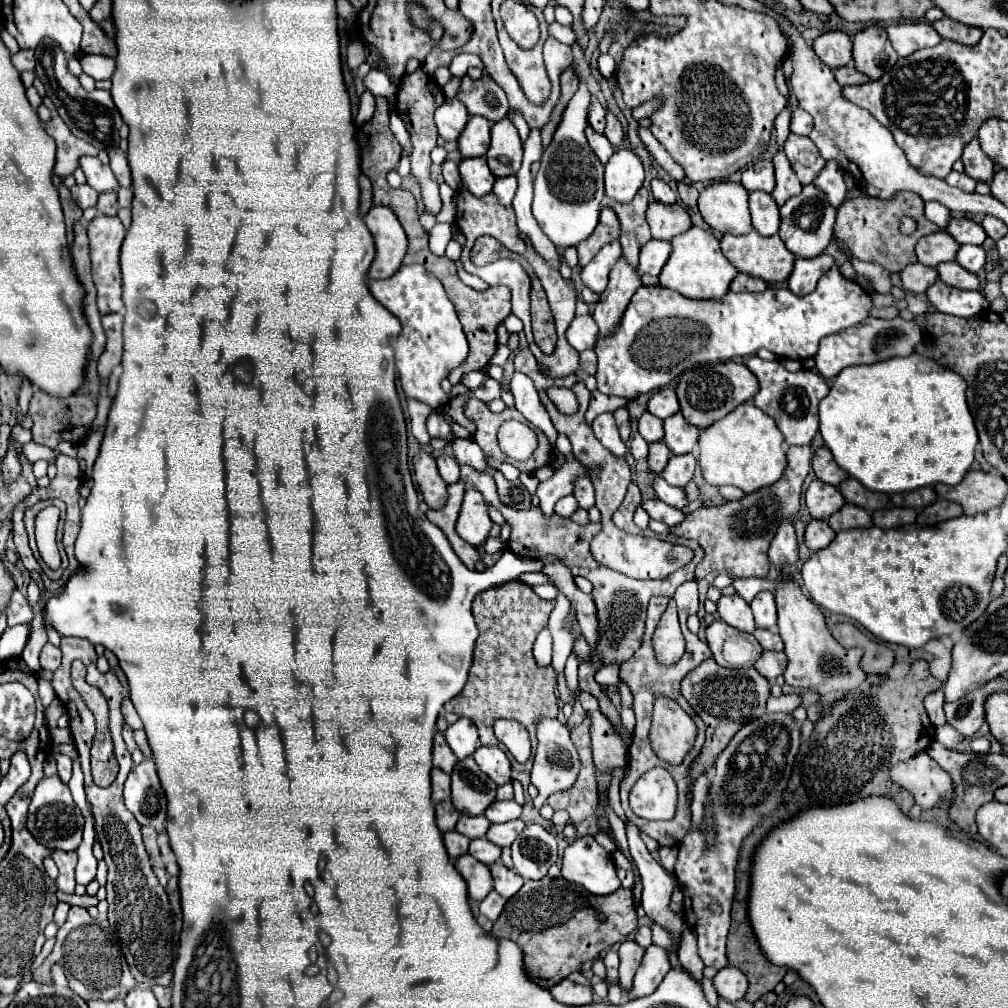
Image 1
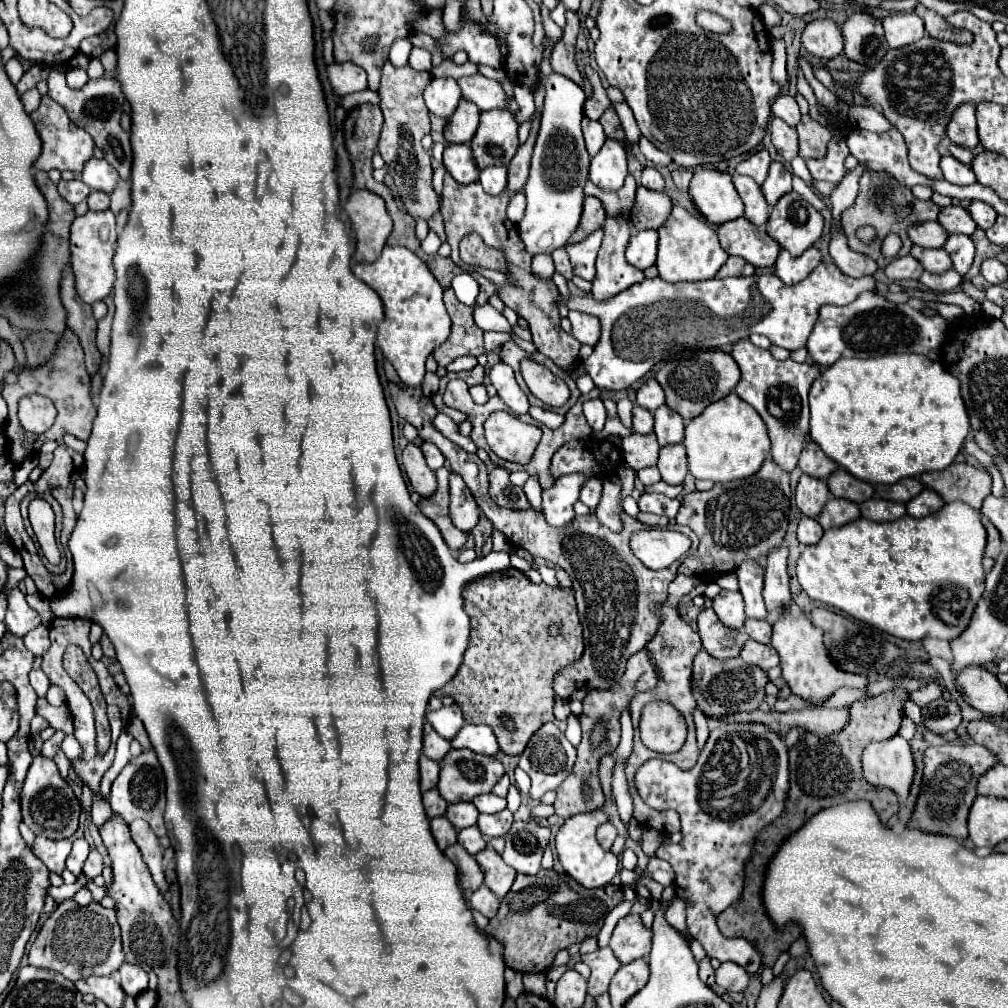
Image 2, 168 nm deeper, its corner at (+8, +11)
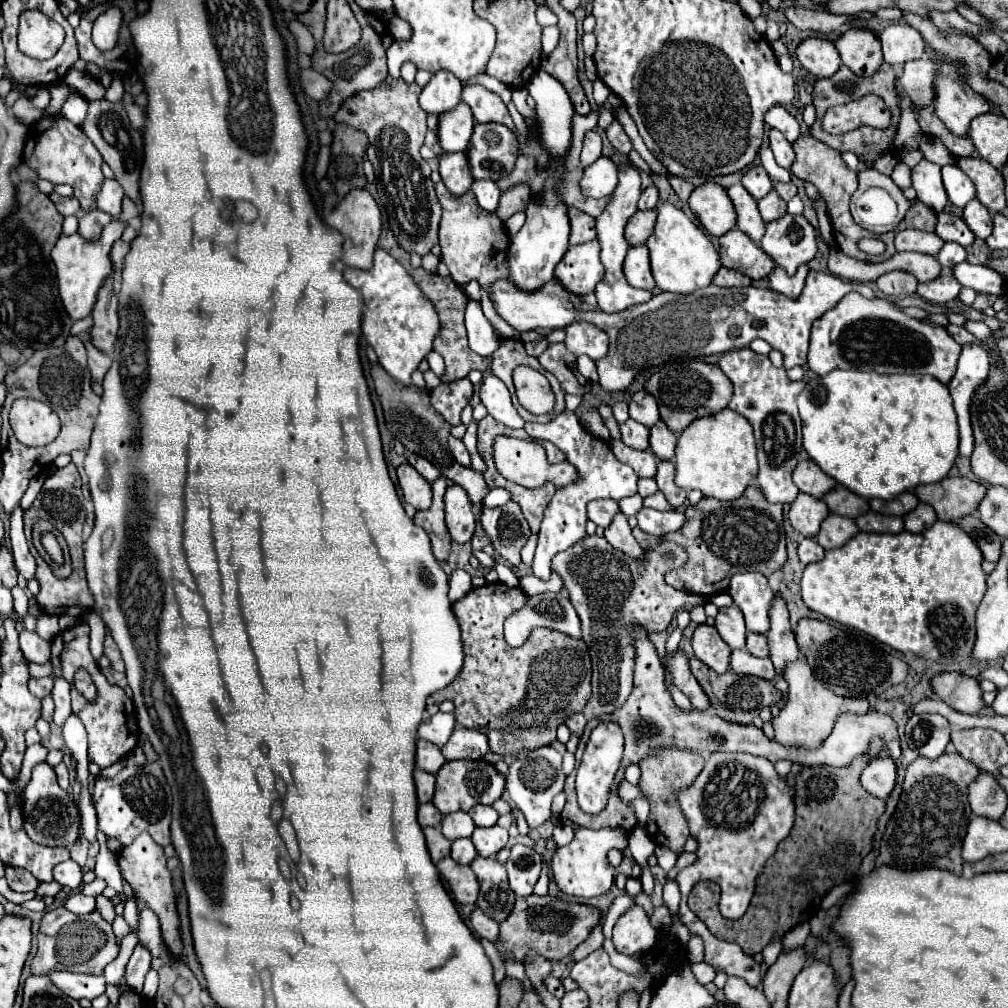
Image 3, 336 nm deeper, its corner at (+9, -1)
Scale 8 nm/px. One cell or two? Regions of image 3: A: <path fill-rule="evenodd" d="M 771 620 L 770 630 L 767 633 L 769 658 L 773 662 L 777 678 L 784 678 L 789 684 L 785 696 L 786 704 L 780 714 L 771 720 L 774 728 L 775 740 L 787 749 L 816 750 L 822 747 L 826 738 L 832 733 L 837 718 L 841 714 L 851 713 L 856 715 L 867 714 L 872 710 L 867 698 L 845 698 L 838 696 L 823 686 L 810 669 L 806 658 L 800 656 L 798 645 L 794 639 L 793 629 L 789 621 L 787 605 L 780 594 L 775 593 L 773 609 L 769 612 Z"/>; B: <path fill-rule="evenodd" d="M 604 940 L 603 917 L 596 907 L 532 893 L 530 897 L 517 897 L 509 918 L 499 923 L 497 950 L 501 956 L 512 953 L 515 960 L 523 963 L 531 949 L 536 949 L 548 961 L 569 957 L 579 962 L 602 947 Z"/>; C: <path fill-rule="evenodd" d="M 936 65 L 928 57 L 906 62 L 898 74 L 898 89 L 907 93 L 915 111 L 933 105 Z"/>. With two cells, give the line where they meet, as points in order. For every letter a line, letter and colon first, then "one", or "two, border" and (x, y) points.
A: two, border (800, 656), (785, 667), (782, 674), (783, 677)
B: two, border (602, 921), (571, 952), (570, 957)
C: one

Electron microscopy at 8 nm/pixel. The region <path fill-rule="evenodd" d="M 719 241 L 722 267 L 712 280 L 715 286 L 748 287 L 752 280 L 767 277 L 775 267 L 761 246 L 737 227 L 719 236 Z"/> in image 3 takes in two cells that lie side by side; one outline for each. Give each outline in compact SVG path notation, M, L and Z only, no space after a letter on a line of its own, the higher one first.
M737 227L719 236L719 241L720 261L726 268L738 270L752 280L760 280L767 277L775 267L761 246Z
M719 267L714 276L712 283L719 287L748 287L751 286L752 279L738 272L738 270Z

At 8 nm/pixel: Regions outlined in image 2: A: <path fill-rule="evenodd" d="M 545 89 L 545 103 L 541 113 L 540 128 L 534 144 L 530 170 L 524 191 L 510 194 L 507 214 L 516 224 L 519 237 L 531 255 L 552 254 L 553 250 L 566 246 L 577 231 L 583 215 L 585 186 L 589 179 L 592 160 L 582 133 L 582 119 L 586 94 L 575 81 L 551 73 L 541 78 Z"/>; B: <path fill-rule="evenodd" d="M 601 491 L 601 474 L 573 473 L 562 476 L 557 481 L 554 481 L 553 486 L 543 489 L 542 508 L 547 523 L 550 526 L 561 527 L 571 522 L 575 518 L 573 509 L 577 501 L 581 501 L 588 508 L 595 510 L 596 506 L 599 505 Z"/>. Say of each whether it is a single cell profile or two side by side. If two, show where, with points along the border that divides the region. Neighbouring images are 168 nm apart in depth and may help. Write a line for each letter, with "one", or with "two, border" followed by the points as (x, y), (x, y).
A: two, border (524, 191), (525, 208), (523, 217), (515, 223)
B: two, border (593, 474), (580, 486), (578, 492), (579, 500)

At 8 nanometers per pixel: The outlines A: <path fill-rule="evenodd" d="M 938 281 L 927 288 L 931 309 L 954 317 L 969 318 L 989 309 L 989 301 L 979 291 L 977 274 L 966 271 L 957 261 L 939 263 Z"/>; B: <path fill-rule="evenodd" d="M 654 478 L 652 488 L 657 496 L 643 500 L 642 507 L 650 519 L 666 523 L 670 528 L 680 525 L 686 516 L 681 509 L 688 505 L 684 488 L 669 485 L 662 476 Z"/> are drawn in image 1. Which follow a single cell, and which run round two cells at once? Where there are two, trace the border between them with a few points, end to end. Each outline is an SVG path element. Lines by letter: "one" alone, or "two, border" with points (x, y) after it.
A: two, border (938, 280), (940, 279), (946, 284), (958, 288), (976, 290)
B: two, border (656, 498), (668, 504), (680, 509)

